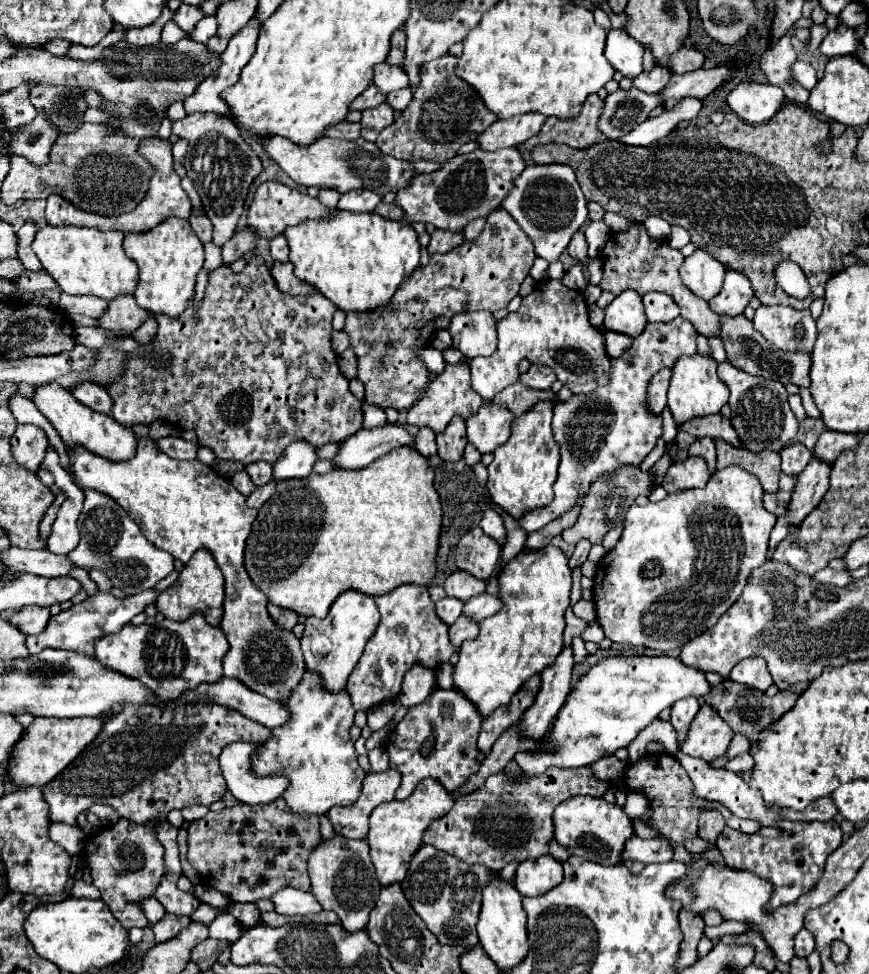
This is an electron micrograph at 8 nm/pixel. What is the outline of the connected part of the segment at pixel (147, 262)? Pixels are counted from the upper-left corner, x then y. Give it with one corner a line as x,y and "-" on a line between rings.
168,218
148,232
124,232
124,252
138,264
138,284
134,290
136,304
152,314
178,316
186,308
186,300
194,296
196,274
204,264
204,248
192,232
188,220

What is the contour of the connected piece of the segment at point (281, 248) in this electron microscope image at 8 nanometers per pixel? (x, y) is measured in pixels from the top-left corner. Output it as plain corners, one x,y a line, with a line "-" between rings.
284,234
270,240
270,254
272,254
272,260
278,260
278,262
288,260
288,242
286,242

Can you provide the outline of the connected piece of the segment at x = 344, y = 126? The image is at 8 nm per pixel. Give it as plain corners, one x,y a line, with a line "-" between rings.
342,120
334,126
328,126
324,130
326,136
330,138
346,138
346,140
358,140
360,136
360,124
358,122
348,122
348,120

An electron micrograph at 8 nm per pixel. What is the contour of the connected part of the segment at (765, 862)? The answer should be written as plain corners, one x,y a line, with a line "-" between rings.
778,820
774,826
760,828
754,834
744,834
726,826
716,838
716,846
722,852
724,860
732,866
748,868
760,878
766,878
774,884
774,892
768,904
768,910
774,910
782,904
792,904
804,896
824,872
826,858
842,844
842,830
836,822
790,822

